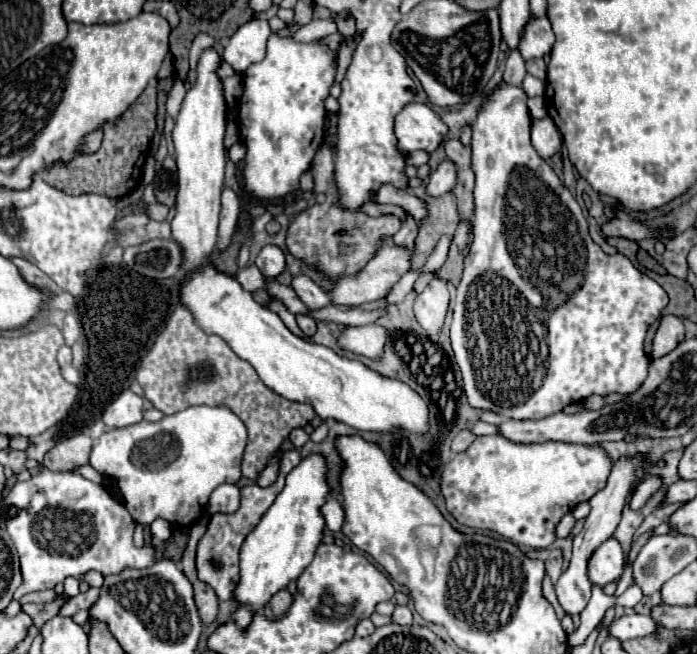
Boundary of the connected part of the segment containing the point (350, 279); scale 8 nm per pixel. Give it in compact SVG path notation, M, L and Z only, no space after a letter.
M383 246L377 252L377 256L359 274L335 278L333 280L333 288L325 290L325 292L331 298L331 302L337 304L337 306L345 306L345 308L363 306L367 302L375 302L375 300L385 298L389 294L389 290L393 288L393 284L397 284L399 278L407 270L411 270L411 256L409 256L409 252L405 248L399 248L399 246Z

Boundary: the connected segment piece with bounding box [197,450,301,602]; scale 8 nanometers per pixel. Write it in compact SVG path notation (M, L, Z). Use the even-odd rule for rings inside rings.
M297 450L285 452L283 458L281 458L279 478L275 480L275 484L271 484L267 488L261 488L257 484L243 486L241 488L241 504L239 504L237 512L233 512L233 514L221 514L221 512L213 514L213 518L207 526L207 532L203 534L203 538L199 540L199 546L197 546L197 574L199 574L199 580L203 580L205 584L209 584L215 590L215 594L221 602L231 598L231 592L233 592L235 584L239 582L239 548L241 548L245 536L257 526L261 516L273 504L275 496L283 490L285 476L289 474L291 468L295 468L299 464L299 460L301 460L301 454Z

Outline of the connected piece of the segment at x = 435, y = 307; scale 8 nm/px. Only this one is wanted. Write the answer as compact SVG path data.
M433 278L427 288L417 294L415 300L415 316L419 324L429 334L439 334L443 328L443 320L449 308L449 290L447 284L439 278Z

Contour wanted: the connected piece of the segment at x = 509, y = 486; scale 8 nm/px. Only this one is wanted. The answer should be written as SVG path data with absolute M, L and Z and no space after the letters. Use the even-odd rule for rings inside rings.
M501 434L479 436L443 468L441 492L447 510L457 522L493 530L513 544L549 548L555 540L559 520L577 502L585 502L605 488L611 466L607 452L599 444L519 444Z

